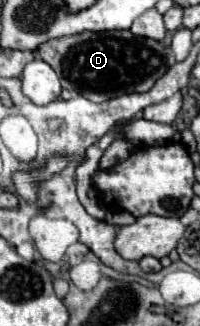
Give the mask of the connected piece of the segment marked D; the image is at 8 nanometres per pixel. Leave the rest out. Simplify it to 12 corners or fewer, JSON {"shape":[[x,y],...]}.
{"shape":[[129,30],[81,32],[37,52],[91,102],[147,92],[165,46]]}

